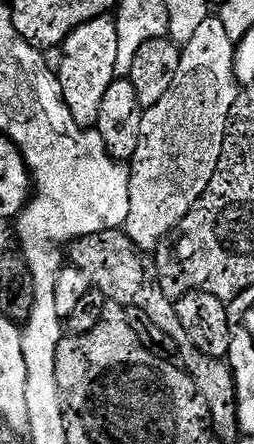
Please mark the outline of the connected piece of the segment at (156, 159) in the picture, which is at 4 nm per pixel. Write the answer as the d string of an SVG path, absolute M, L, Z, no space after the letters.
M198 25L194 28L194 35L181 48L180 54L176 59L176 66L174 68L174 76L168 85L168 93L164 93L164 97L160 101L156 101L156 105L145 108L141 112L140 122L138 125L138 144L134 150L133 159L129 160L128 167L130 167L130 184L126 187L126 227L125 234L132 236L135 231L165 231L167 235L177 228L178 222L192 209L192 205L196 205L196 201L201 197L201 194L208 189L209 179L212 177L213 169L216 166L216 139L214 143L214 134L219 134L220 124L224 119L224 103L222 107L222 99L229 100L232 95L230 85L232 86L231 76L231 60L228 55L222 52L223 40L216 36L211 31L209 26Z

